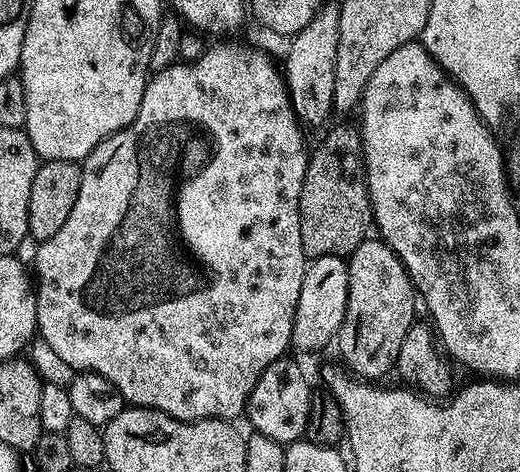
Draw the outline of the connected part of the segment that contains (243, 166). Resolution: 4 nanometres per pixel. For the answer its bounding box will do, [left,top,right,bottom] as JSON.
[35,47,309,421]

